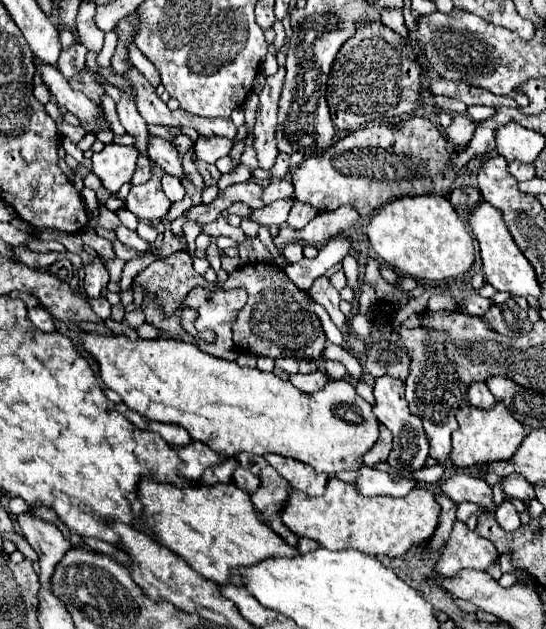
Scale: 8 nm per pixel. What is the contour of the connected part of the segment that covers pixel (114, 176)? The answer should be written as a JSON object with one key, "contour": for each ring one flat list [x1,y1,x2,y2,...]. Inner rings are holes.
{"contour":[[109,144,101,152,93,154,91,160,91,172,111,194,115,194,123,184,127,184,137,168,137,152,133,146]]}

